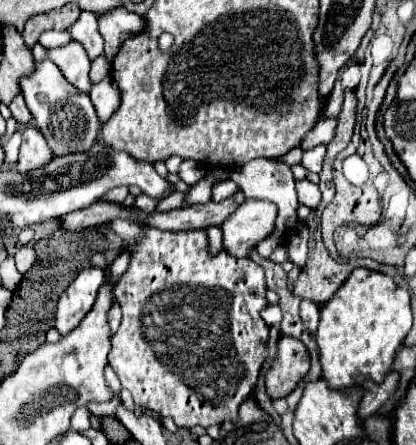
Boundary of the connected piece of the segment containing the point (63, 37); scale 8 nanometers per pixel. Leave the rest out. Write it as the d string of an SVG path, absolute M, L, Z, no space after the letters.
M47 30L41 34L41 46L43 48L55 48L64 46L67 42L71 42L71 36L67 32L55 32L55 30Z

